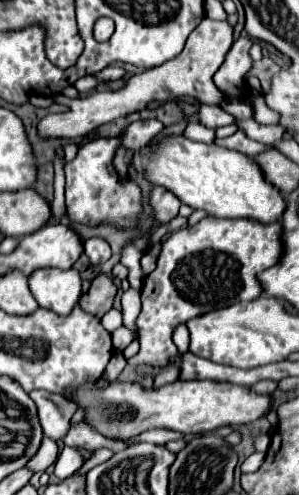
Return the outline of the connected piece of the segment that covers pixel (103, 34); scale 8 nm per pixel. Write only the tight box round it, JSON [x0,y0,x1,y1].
[94,17,115,42]

